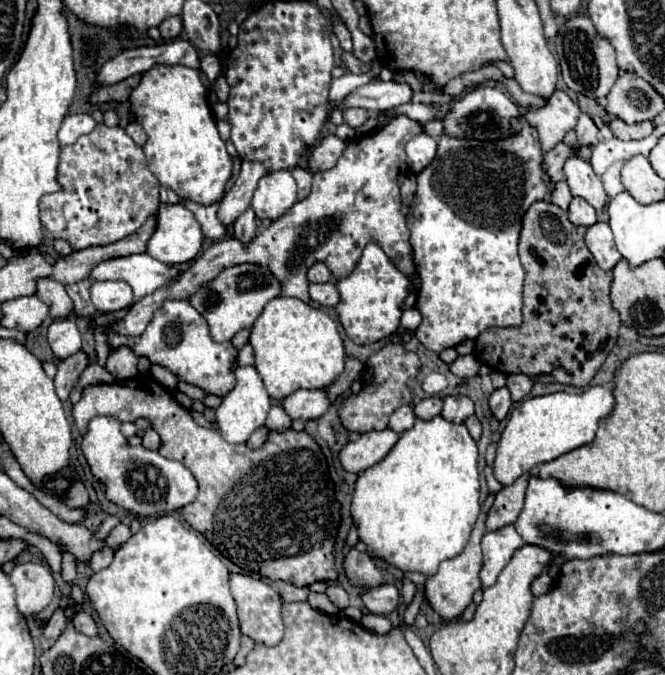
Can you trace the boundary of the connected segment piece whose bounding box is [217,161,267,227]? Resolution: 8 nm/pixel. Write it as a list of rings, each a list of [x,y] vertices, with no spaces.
[[[251,161],[241,163],[241,171],[239,171],[233,187],[219,203],[217,217],[225,227],[229,227],[251,205],[253,191],[257,189],[257,183],[265,173],[267,171],[261,163],[251,163]]]

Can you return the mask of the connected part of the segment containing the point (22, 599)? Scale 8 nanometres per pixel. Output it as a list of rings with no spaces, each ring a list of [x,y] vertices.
[[[21,563],[9,575],[15,587],[15,601],[21,615],[35,615],[43,611],[55,591],[55,581],[49,567],[41,563]]]

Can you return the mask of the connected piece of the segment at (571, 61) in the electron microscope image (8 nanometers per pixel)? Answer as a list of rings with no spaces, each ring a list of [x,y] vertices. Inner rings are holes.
[[[573,15],[571,19],[567,19],[557,33],[555,49],[559,55],[561,75],[563,75],[563,81],[567,83],[567,87],[603,103],[607,93],[611,91],[611,87],[615,85],[615,81],[619,77],[619,69],[615,63],[613,45],[597,35],[589,17],[587,15]]]

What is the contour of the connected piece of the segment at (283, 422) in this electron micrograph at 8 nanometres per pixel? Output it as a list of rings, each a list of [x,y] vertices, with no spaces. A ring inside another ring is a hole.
[[[273,405],[265,427],[271,431],[287,431],[291,427],[291,417],[285,413],[285,409],[281,405]]]

